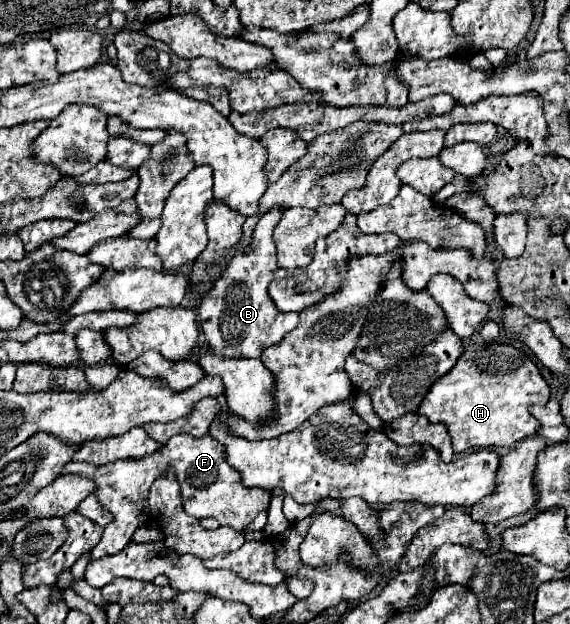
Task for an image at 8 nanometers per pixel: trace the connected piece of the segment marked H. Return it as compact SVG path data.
M475 342L457 360L457 366L439 378L417 408L431 424L445 424L453 440L453 452L477 448L511 448L515 442L535 436L539 422L529 414L531 404L545 404L549 386L539 368L523 352L499 342Z

